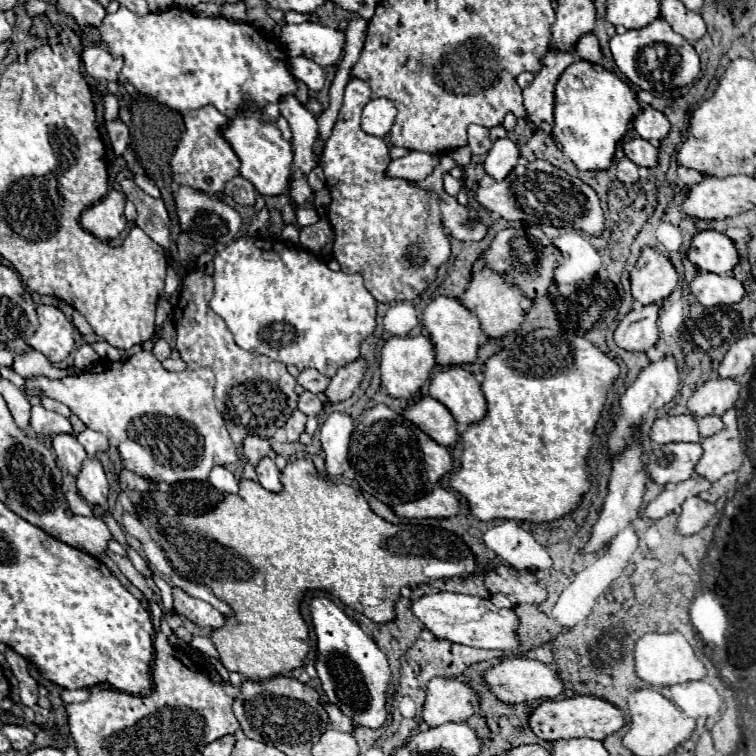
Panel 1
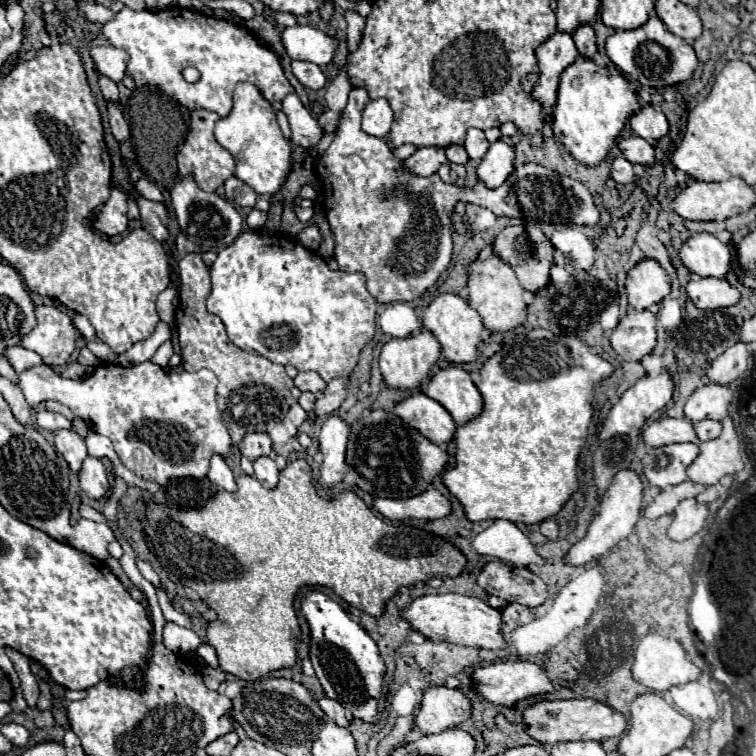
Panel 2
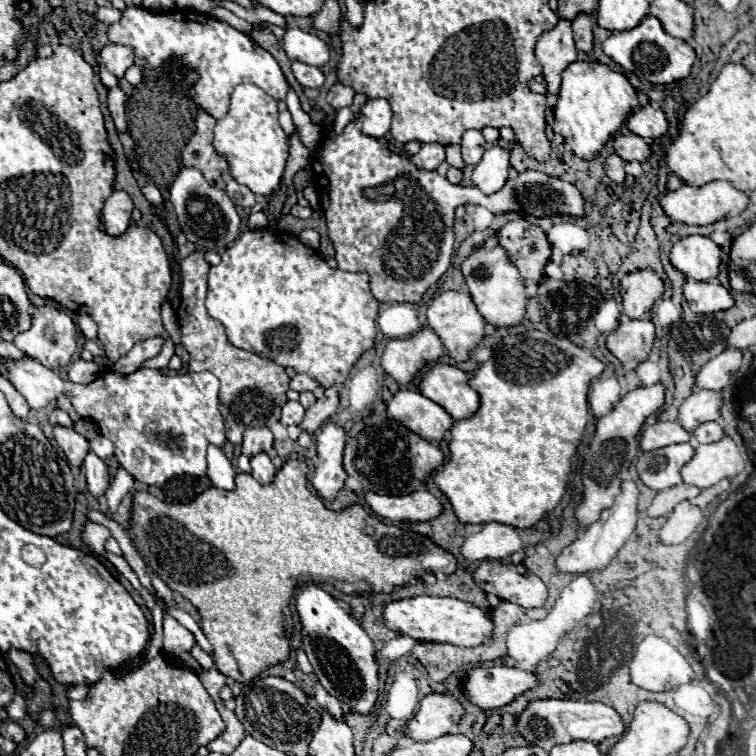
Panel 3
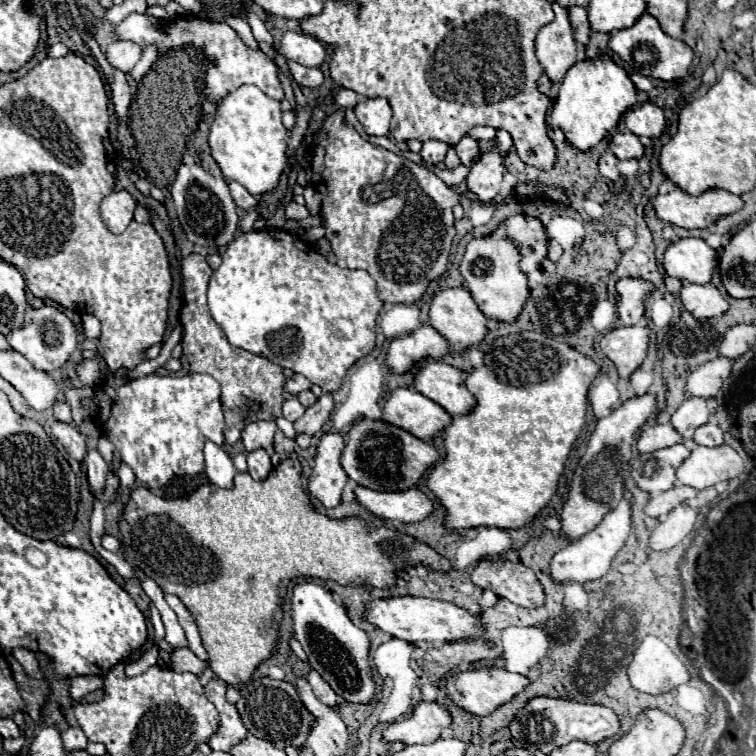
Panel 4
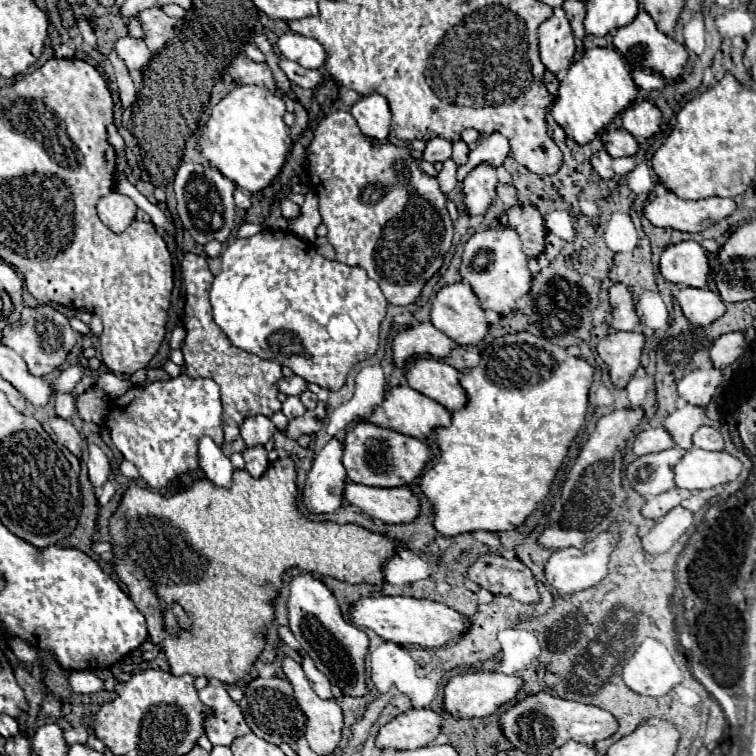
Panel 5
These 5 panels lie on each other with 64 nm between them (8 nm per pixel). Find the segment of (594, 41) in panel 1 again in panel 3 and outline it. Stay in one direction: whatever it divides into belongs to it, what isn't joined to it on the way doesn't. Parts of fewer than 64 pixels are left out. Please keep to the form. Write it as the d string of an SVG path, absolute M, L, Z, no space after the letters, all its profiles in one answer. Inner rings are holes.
M590 14L576 16L572 20L572 30L574 30L576 48L590 54L590 50L592 50L592 16Z

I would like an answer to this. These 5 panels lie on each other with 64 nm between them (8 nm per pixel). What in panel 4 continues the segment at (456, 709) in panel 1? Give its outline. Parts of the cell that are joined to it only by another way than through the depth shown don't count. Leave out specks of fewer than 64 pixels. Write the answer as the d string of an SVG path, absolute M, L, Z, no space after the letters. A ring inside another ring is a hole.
M420 702L408 718L390 724L382 736L384 742L402 742L404 746L432 744L440 732L450 726L450 714L438 702Z

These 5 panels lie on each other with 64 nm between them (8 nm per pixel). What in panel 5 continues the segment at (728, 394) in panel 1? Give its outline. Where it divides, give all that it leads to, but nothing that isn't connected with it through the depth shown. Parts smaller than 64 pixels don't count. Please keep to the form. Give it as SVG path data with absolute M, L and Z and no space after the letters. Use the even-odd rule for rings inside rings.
M690 404L680 406L664 420L664 428L674 440L676 448L690 450L692 448L692 434L704 424L704 410L692 408Z

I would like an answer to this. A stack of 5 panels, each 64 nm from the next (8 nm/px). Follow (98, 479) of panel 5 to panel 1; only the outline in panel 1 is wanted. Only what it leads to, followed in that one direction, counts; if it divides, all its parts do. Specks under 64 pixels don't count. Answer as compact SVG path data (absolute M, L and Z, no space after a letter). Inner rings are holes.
M88 458L84 462L84 466L78 474L76 486L78 486L80 494L86 498L86 502L104 506L104 502L108 498L108 480L106 480L104 468L98 462L98 458Z

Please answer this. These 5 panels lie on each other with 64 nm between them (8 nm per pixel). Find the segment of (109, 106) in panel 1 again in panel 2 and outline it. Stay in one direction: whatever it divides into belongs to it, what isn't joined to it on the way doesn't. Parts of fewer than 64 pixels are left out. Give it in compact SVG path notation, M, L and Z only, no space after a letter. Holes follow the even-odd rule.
M99 76L100 90L108 103L110 100L119 100L119 90L116 83L106 76Z

